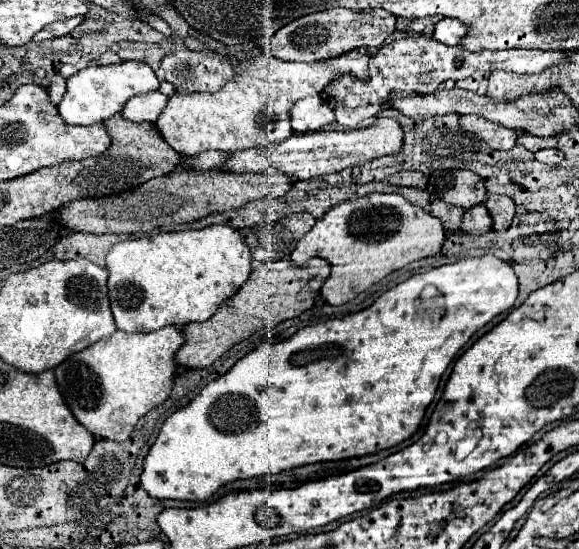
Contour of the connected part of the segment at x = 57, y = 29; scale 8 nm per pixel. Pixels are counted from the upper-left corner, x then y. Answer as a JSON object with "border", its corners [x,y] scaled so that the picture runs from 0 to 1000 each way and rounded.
{"border":[[[130,29],[130,33],[119,33],[119,36],[105,36],[105,40],[95,40],[95,44],[85,44],[81,51],[67,55],[57,73],[85,73],[85,69],[102,69],[102,66],[112,66],[119,62],[130,47],[136,47],[147,33],[143,29]]]}

